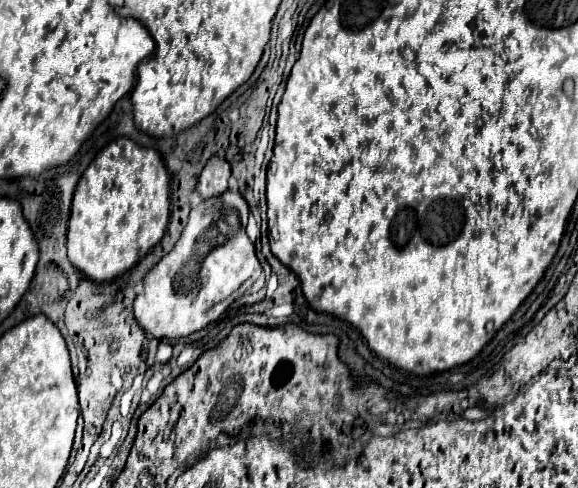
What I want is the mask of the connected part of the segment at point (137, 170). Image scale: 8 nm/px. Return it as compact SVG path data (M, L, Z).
M116 138L102 148L78 180L70 220L68 220L68 258L90 280L106 282L138 264L166 234L170 218L170 176L160 152L138 146L130 138Z

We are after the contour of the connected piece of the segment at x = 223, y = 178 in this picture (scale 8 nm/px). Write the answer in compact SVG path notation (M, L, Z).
M212 156L200 178L198 178L198 186L196 190L200 192L200 196L204 200L208 198L214 198L214 196L222 196L226 190L228 190L228 180L232 176L232 170L230 170L230 164L224 160L224 158L218 158L218 156Z

